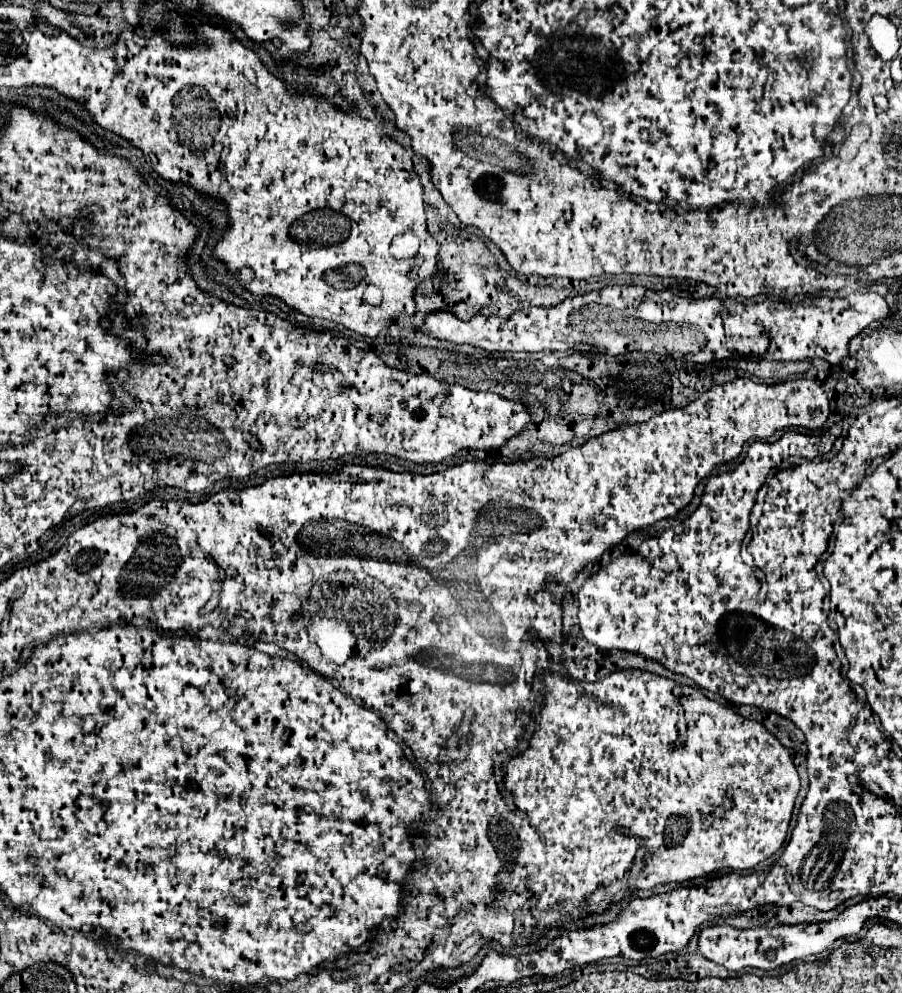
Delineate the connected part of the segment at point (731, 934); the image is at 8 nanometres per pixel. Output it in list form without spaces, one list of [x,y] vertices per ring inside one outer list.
[[[707,926],[699,934],[699,950],[701,954],[727,970],[743,970],[743,968],[761,968],[771,970],[791,960],[797,960],[799,936],[797,926],[775,926],[775,928],[753,928],[739,930],[733,926]]]

